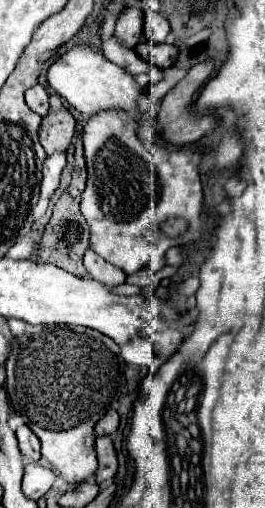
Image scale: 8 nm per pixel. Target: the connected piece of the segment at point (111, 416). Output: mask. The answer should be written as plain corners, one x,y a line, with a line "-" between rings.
111,409
111,411
107,411
105,417
95,425
95,433
97,433
97,435
111,435
111,433
117,431
117,427
119,427
119,413
117,413
115,409

